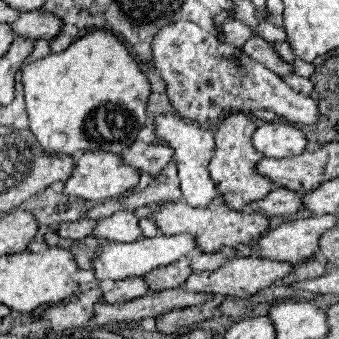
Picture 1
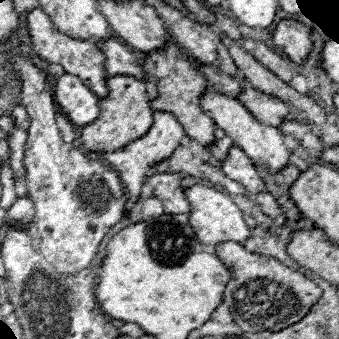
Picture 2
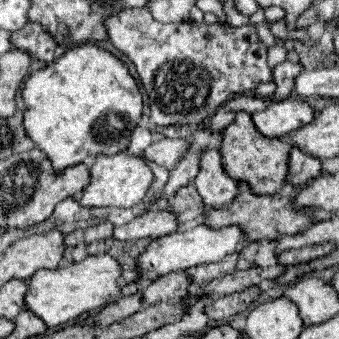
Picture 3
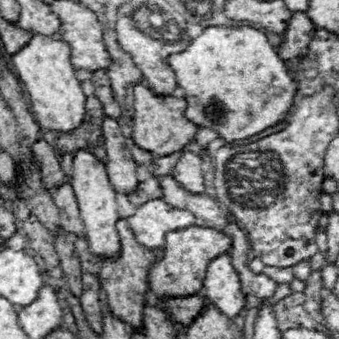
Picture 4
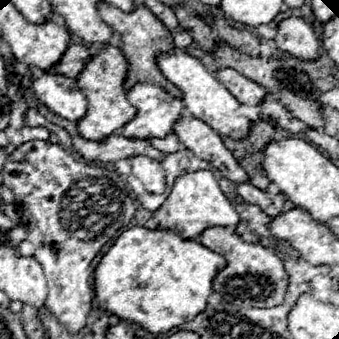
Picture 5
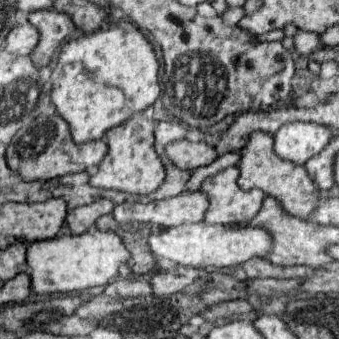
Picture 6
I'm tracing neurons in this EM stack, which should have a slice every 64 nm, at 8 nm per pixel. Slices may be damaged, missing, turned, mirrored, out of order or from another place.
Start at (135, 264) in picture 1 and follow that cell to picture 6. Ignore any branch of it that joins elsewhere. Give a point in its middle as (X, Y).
(198, 245)

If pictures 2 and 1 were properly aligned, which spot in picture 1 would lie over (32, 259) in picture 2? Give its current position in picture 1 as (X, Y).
(186, 6)

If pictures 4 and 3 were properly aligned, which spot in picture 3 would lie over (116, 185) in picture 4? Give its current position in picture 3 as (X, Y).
(184, 223)

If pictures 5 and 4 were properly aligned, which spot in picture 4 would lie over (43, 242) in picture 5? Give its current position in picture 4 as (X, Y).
(315, 173)

